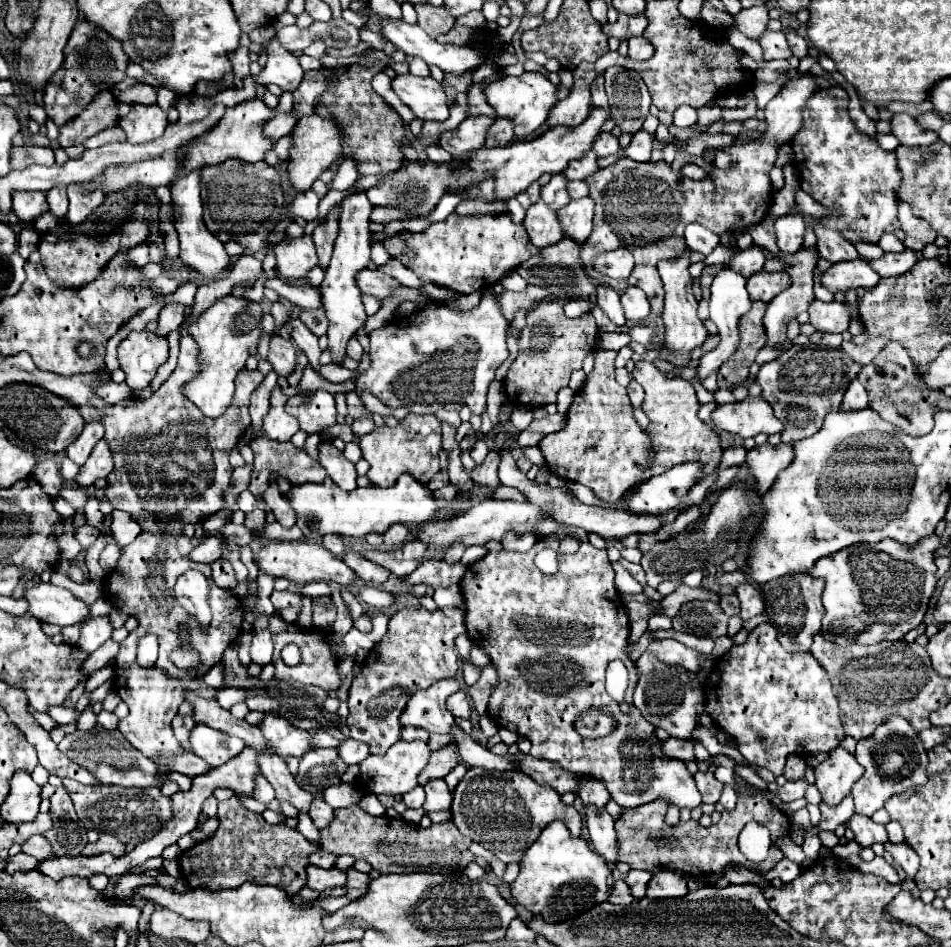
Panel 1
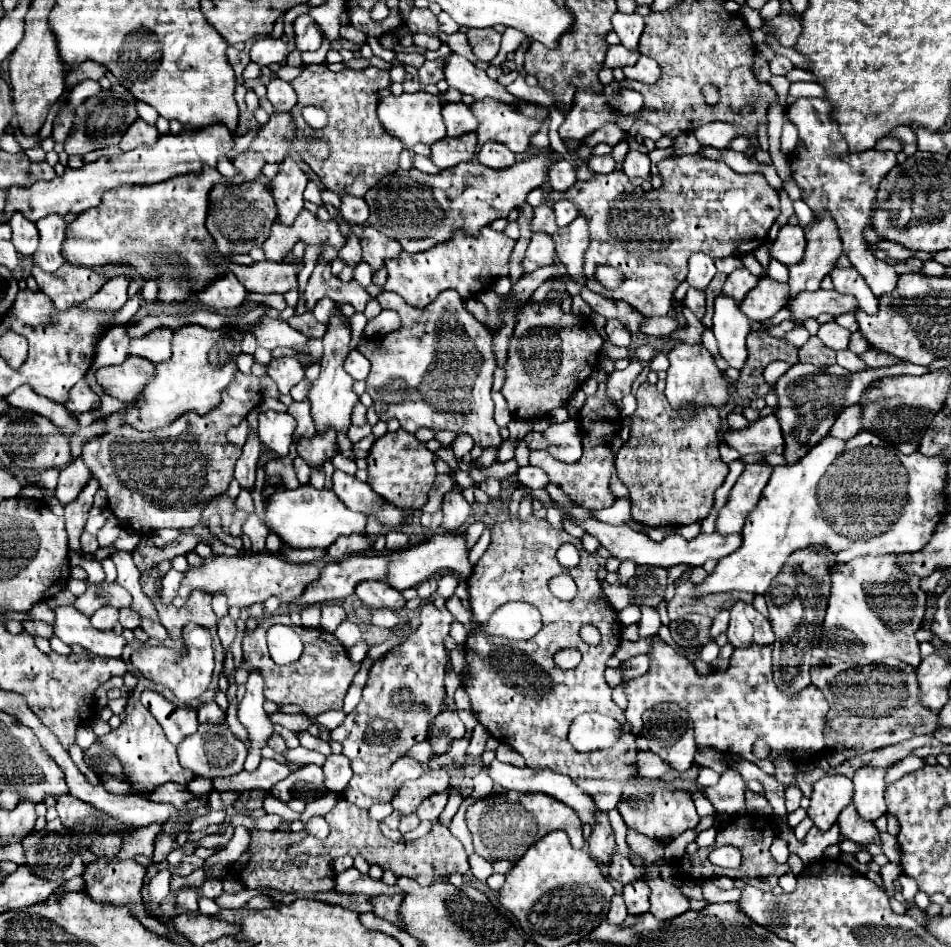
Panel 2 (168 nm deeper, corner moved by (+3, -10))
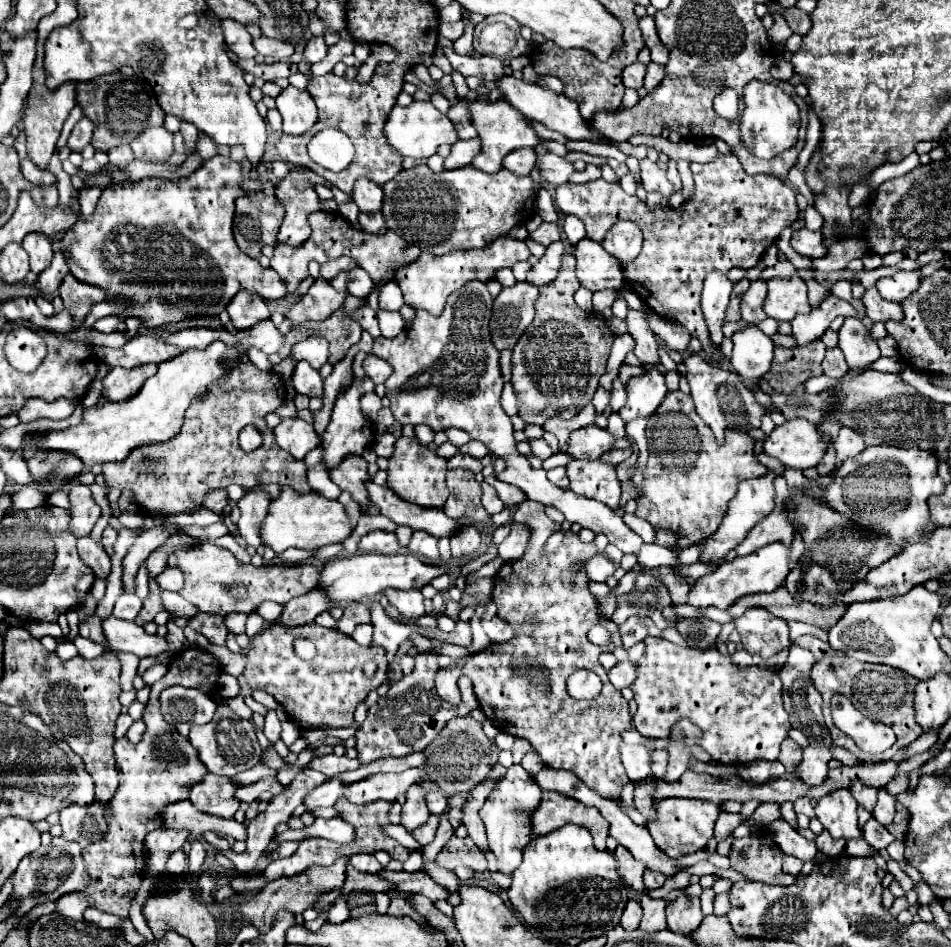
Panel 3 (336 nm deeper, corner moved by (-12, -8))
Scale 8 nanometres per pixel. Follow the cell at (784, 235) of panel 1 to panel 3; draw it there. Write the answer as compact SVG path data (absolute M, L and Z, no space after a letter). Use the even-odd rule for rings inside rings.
M800 229L792 233L792 247L810 259L818 259L826 255L824 249L824 235L820 231L808 231L808 229Z

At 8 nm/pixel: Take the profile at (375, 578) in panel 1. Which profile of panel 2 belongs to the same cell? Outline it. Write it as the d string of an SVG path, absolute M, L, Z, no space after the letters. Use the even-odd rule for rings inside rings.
M365 581L357 585L355 595L369 607L373 609L399 609L405 605L405 599L399 591L393 591L393 587L389 587L389 583L385 581Z

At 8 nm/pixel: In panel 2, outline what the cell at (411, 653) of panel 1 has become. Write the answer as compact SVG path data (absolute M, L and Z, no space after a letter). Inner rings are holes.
M431 603L421 605L421 625L401 645L375 661L359 705L331 731L331 739L341 741L357 775L387 771L395 759L407 755L415 743L427 737L429 723L443 711L443 679L449 663L443 639L449 635L451 623L453 615L446 608L439 611Z

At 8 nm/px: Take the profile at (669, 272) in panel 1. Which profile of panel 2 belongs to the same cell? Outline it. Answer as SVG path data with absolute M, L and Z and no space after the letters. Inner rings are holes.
M677 341L675 347L669 351L669 363L671 367L667 369L667 387L665 387L665 397L669 399L671 407L675 411L681 409L683 401L693 401L697 405L713 405L719 407L729 399L727 393L727 381L719 375L717 365L713 363L713 357L709 351L701 345L687 345L683 341Z

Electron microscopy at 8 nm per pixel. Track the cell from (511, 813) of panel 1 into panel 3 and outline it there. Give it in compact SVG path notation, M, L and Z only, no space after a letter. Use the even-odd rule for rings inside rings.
M544 791L544 801L532 815L532 835L540 837L540 835L552 833L568 823L586 827L594 837L596 849L600 849L600 851L606 849L610 825L600 815L598 809L586 807L572 797L566 797L566 795L554 793L554 791Z

